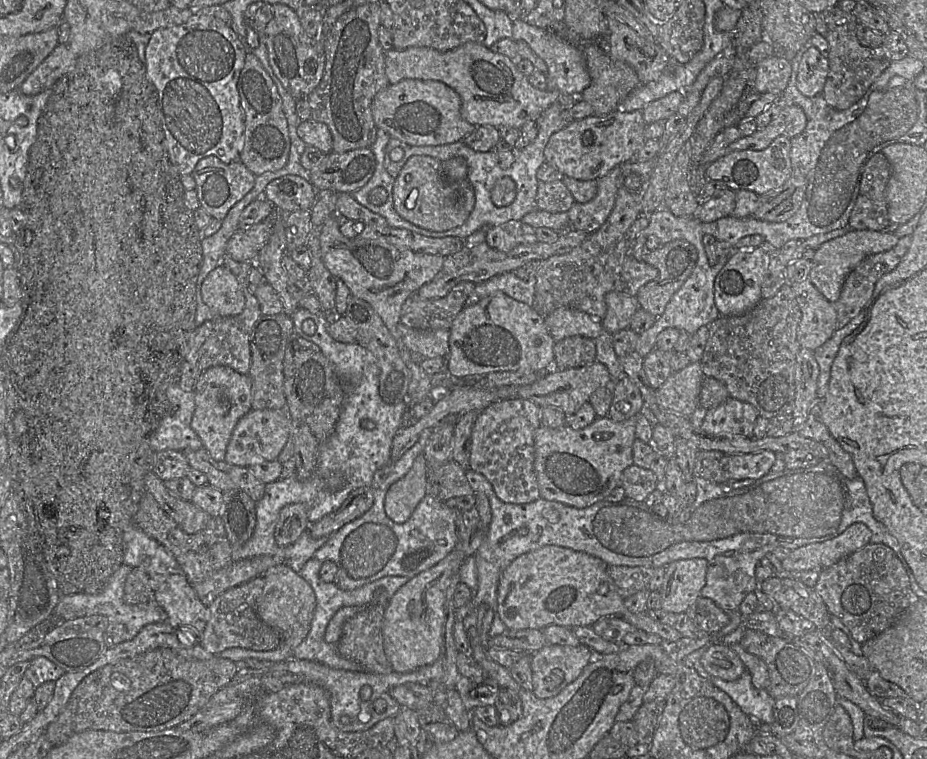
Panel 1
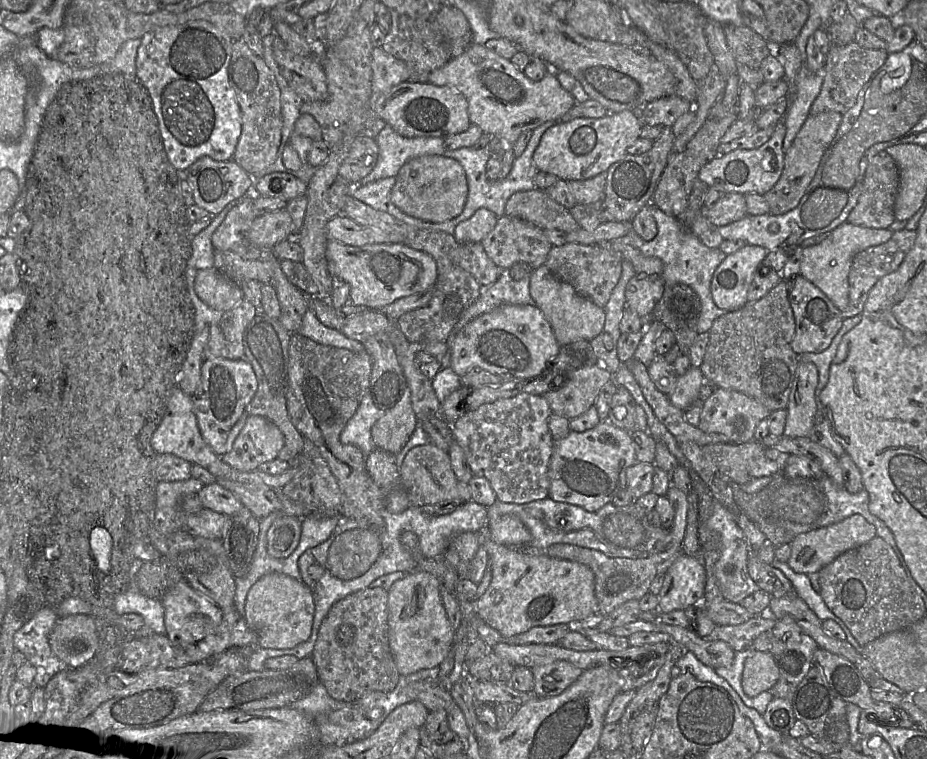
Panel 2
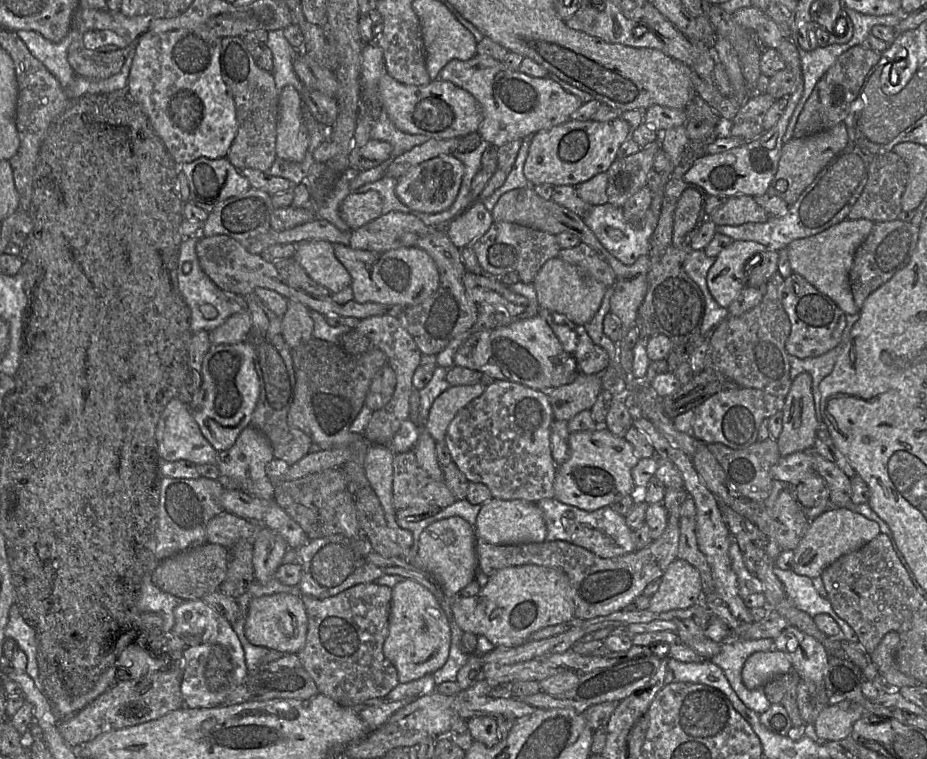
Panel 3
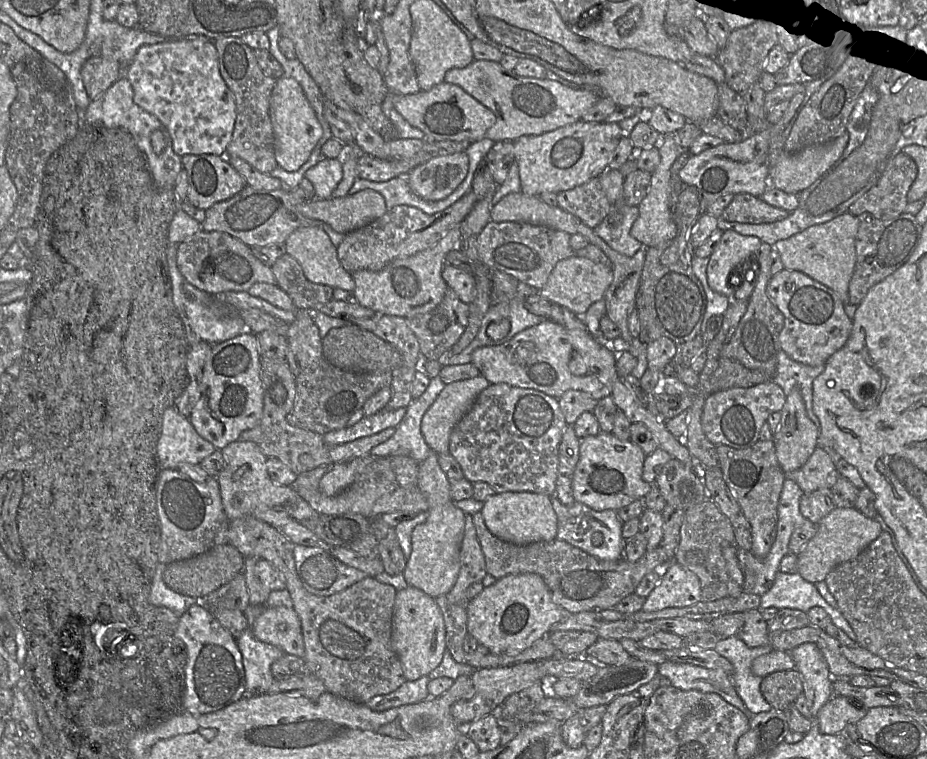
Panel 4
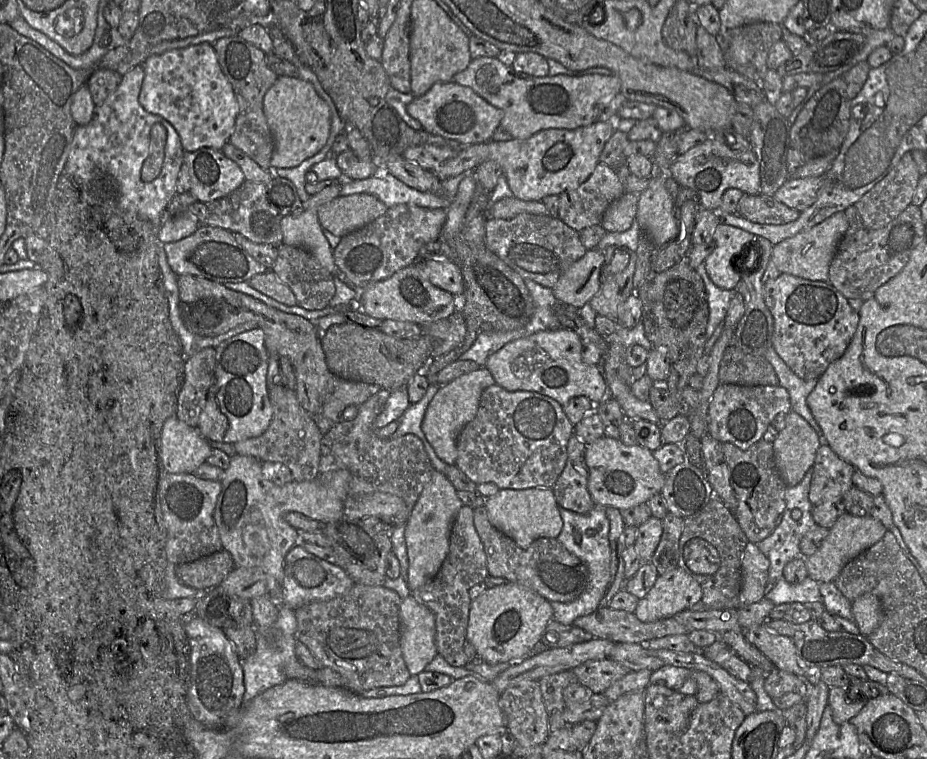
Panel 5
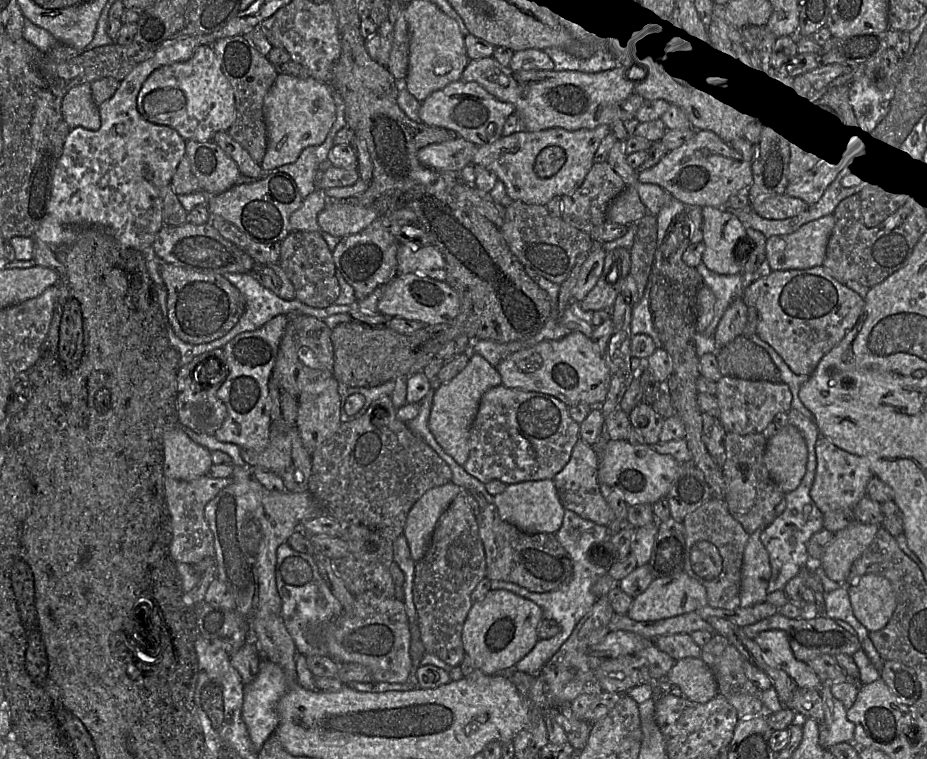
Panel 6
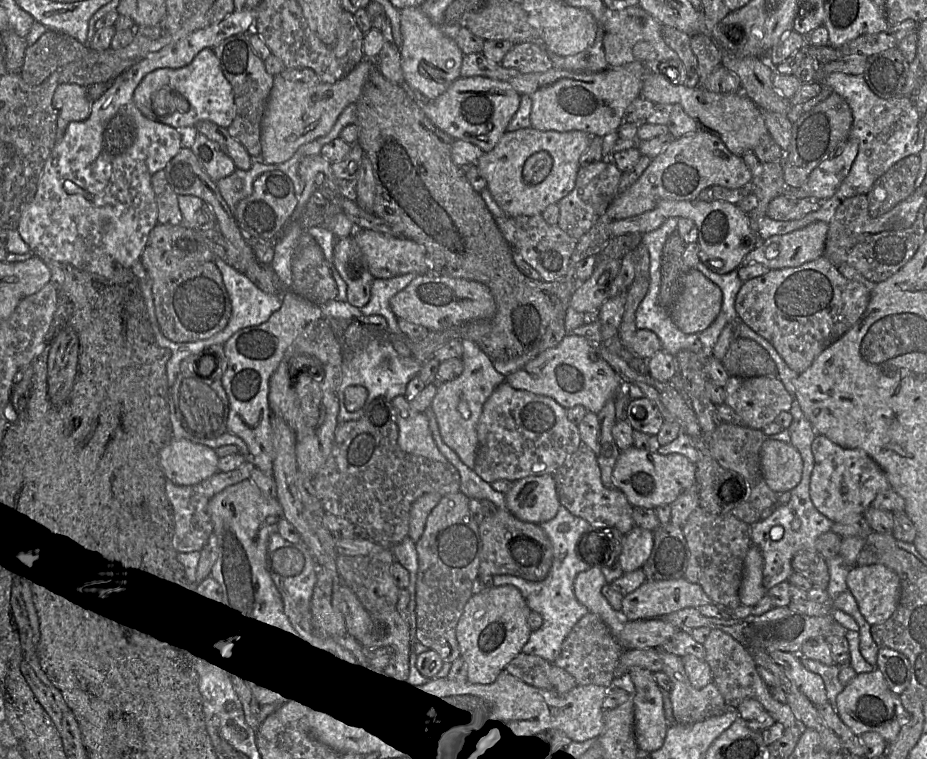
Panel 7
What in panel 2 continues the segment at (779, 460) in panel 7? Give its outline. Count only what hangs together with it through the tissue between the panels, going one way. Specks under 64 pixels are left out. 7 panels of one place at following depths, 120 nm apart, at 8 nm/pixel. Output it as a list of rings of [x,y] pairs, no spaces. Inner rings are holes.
[[[799,362],[790,393],[784,436],[809,437],[815,424],[817,404],[815,392],[819,372],[812,362]]]

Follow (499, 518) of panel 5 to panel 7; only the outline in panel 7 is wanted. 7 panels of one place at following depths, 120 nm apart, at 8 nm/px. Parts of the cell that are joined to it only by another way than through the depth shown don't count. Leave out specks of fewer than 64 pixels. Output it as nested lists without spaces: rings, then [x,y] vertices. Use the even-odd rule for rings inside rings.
[[[550,474],[514,481],[505,494],[505,501],[507,510],[517,519],[538,525],[553,519],[561,505]]]

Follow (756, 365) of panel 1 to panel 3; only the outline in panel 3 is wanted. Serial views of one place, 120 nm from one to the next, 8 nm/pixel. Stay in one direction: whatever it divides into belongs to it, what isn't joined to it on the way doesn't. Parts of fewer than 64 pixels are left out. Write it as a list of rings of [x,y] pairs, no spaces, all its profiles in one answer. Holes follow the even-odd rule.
[[[776,272],[767,282],[766,292],[758,305],[740,316],[729,315],[706,336],[706,371],[717,371],[740,387],[759,389],[786,399],[793,380],[790,377],[789,354],[785,347],[791,333],[791,322],[782,304],[784,280]]]

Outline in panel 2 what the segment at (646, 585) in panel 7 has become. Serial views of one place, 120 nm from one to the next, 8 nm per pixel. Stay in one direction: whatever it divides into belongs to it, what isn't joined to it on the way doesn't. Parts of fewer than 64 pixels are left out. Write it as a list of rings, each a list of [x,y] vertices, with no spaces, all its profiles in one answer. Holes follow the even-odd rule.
[[[681,554],[664,574],[658,596],[658,611],[684,611],[701,603],[706,585],[706,570],[698,556]]]

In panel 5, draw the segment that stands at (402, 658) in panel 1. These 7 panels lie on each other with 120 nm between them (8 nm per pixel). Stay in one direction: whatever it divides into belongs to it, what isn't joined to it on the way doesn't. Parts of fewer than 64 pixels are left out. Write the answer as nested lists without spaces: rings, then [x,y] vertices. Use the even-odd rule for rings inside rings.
[[[412,595],[402,599],[399,612],[402,656],[411,676],[417,676],[438,654],[434,614]]]

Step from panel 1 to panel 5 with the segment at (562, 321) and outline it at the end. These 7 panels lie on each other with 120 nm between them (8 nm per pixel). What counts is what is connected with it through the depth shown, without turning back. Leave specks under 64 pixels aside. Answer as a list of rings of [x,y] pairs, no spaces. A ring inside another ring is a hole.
[[[597,248],[587,250],[582,258],[560,276],[552,288],[556,299],[577,309],[588,303],[601,288],[604,260],[603,251]]]

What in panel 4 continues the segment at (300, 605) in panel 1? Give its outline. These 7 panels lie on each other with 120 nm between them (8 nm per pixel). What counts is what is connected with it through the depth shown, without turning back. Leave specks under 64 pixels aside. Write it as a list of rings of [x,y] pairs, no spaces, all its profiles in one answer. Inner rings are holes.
[[[294,608],[266,609],[256,619],[253,633],[258,640],[280,648],[285,654],[305,656],[301,621]]]

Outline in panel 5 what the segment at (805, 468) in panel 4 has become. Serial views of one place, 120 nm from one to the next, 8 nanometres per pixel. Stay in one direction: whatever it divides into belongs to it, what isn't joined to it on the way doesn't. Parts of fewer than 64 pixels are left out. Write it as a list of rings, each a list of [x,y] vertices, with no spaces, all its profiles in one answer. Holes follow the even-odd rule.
[[[823,442],[816,453],[809,490],[813,506],[842,501],[845,493],[853,486],[854,469]]]

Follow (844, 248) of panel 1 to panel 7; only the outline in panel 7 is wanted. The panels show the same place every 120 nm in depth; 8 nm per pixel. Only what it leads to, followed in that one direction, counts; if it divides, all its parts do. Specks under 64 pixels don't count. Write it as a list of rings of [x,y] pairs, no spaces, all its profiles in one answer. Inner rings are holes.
[[[814,222],[803,229],[775,235],[748,253],[742,265],[760,263],[770,270],[799,267],[824,255],[829,224]]]

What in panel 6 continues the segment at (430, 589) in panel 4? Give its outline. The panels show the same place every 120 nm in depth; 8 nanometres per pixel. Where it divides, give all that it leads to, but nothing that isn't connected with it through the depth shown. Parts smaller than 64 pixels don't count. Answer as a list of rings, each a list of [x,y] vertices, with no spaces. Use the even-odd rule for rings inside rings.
[[[452,481],[431,488],[409,511],[404,535],[415,563],[426,554],[440,516],[461,491],[462,488]]]

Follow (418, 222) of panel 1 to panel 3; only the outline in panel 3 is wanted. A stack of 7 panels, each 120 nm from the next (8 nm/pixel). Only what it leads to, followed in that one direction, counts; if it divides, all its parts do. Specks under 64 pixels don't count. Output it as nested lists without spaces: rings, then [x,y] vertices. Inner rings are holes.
[[[441,155],[411,167],[397,180],[395,193],[412,210],[435,214],[447,210],[458,196],[464,165],[454,155]]]

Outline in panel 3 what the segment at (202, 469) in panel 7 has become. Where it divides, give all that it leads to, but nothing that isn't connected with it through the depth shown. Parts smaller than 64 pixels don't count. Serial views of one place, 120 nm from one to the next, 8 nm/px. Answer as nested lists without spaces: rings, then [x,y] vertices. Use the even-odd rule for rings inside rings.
[[[177,398],[170,401],[157,426],[158,454],[162,462],[187,461],[194,465],[217,464],[218,452],[202,435],[190,406]]]

